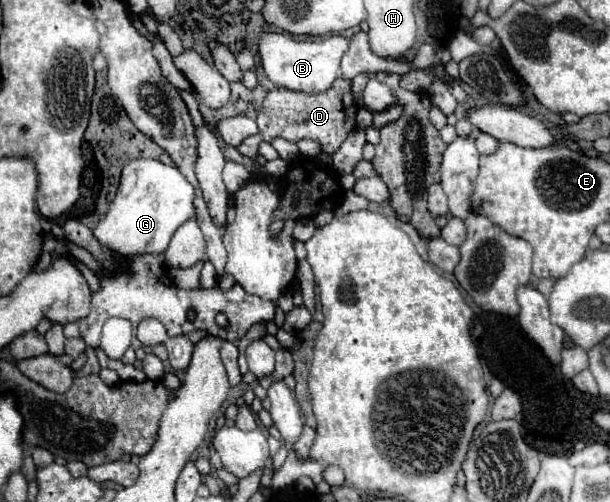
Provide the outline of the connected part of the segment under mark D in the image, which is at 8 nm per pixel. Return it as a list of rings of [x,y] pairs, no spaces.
[[[336,79],[334,85],[318,95],[308,95],[300,91],[288,91],[288,89],[272,89],[268,97],[264,99],[262,109],[258,111],[258,133],[248,137],[242,145],[238,145],[238,151],[246,157],[256,159],[260,143],[270,143],[276,137],[288,139],[288,141],[302,141],[302,139],[314,139],[322,145],[326,153],[334,153],[340,143],[346,139],[346,135],[354,129],[354,99],[350,93],[350,81]]]

